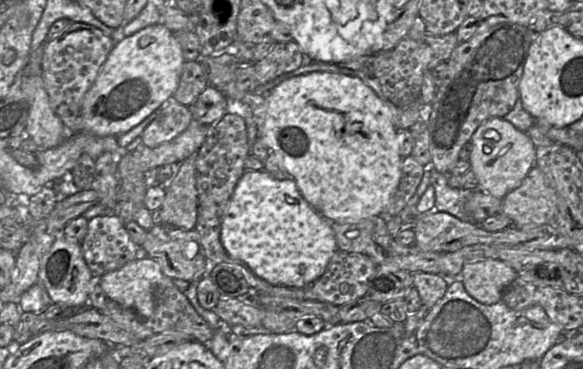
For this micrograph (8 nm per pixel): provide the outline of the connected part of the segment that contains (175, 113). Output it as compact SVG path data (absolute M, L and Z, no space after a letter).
M170 98L160 109L158 116L145 128L142 144L155 148L182 134L192 123L189 106Z

